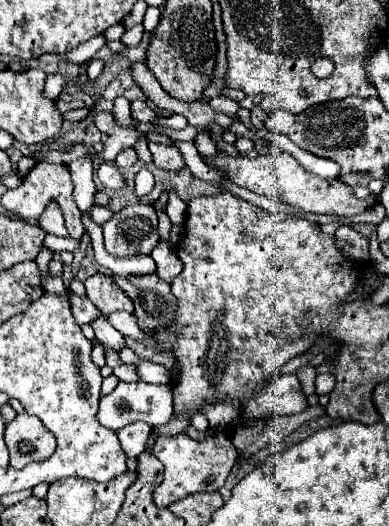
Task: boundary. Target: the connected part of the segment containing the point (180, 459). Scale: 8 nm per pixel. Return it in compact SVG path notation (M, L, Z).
M213 432L203 442L197 442L187 434L179 434L175 438L159 438L153 446L153 454L165 466L165 480L153 492L157 506L169 506L183 496L201 490L219 490L225 484L235 458L239 456L235 446L231 444L231 438L225 432Z

